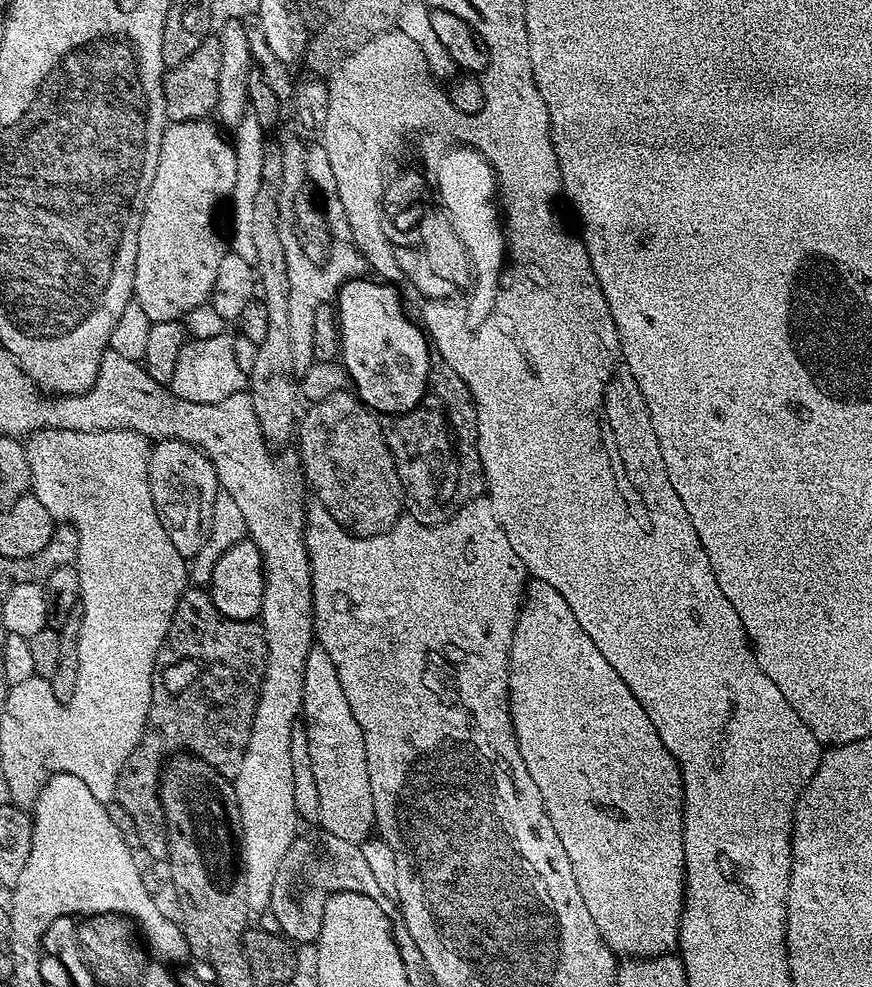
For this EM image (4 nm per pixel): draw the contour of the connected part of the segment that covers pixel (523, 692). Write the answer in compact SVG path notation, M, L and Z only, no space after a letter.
M529 579L524 589L520 617L516 619L512 639L512 653L508 659L508 703L512 709L512 725L522 762L526 762L526 770L530 770L534 786L538 786L538 794L542 794L544 809L554 825L554 834L558 834L558 842L562 842L562 850L566 850L566 858L570 858L574 882L578 882L582 902L586 902L586 910L590 910L590 918L594 918L598 934L602 934L606 946L620 958L651 958L671 953L680 938L680 915L684 909L684 783L680 767L670 750L666 750L662 738L658 738L654 722L646 718L642 702L630 694L630 686L618 678L614 666L610 666L610 662L602 658L598 646L590 642L590 634L578 626L578 618L574 618L570 606L566 606L566 598L562 598L554 586L541 580Z

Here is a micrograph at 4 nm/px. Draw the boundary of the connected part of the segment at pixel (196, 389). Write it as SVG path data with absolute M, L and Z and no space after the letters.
M222 333L208 340L188 340L178 354L174 374L168 383L176 397L188 402L213 404L230 397L232 394L243 392L248 386L248 374L240 366L234 350L234 342L227 333Z

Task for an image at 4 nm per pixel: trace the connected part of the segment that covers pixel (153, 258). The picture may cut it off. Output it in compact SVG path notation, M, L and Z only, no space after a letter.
M191 120L186 124L169 123L164 129L164 137L162 138L162 146L160 147L160 157L158 158L158 166L154 170L154 178L148 187L148 195L144 198L144 212L140 216L140 229L138 230L138 250L136 251L136 269L134 270L134 303L142 308L146 318L156 323L170 323L172 321L183 321L188 311L193 310L196 306L202 306L209 303L212 295L212 287L214 286L214 278L218 278L218 266L222 263L222 258L226 251L226 244L220 241L220 236L216 233L216 228L212 225L212 211L216 208L216 203L225 196L231 197L235 186L235 150L233 145L223 140L216 133L218 131L215 123Z

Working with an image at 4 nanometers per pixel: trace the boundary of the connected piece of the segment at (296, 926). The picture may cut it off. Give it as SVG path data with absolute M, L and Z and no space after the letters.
M315 830L297 835L296 841L282 854L282 862L278 862L278 874L274 874L274 886L270 894L271 915L280 916L288 912L288 916L280 916L275 927L288 939L301 944L315 944L320 939L322 930L322 914L326 914L326 902L334 894L349 891L348 860L340 853L349 847L346 838L338 838L323 830Z

